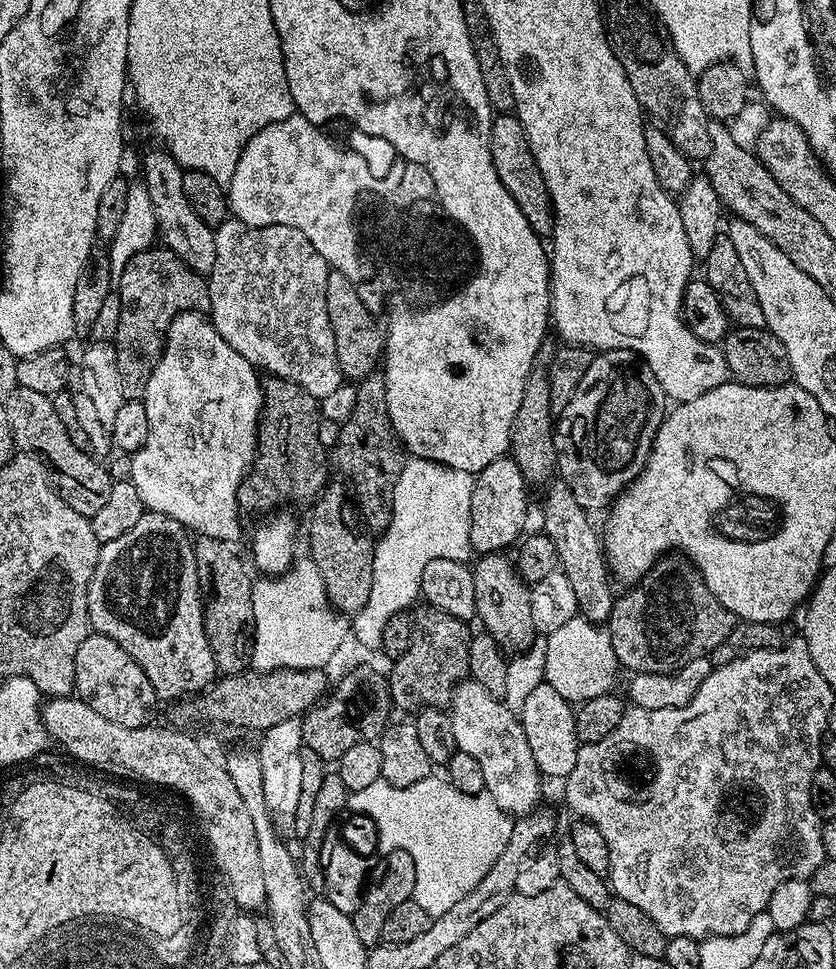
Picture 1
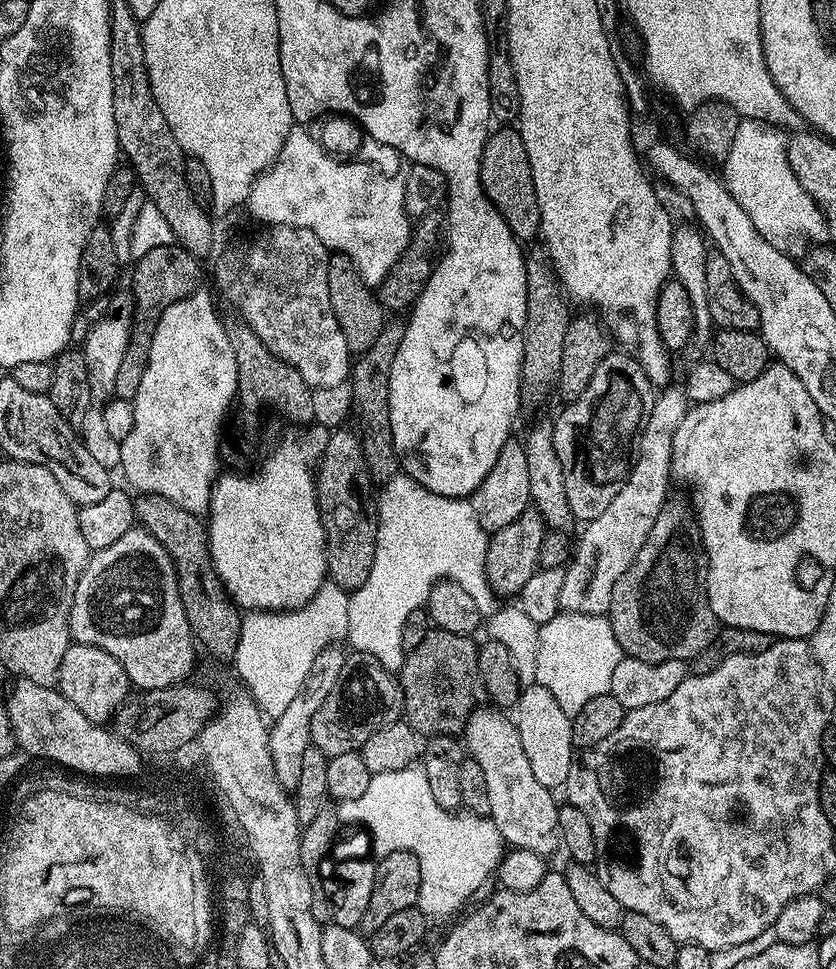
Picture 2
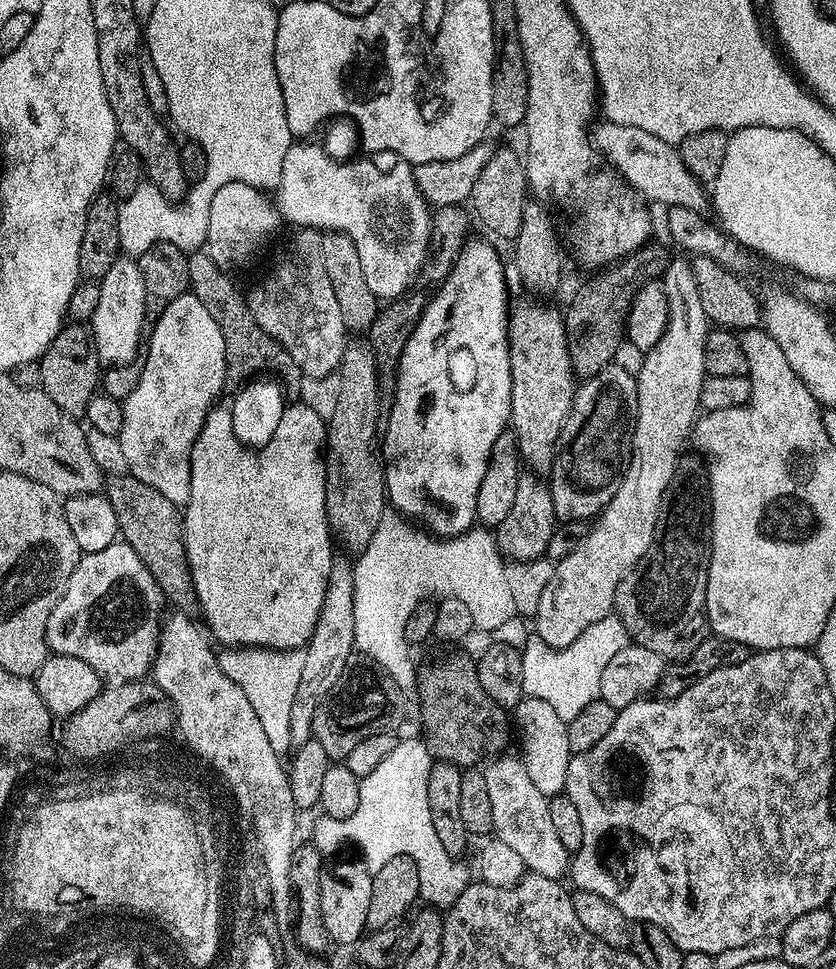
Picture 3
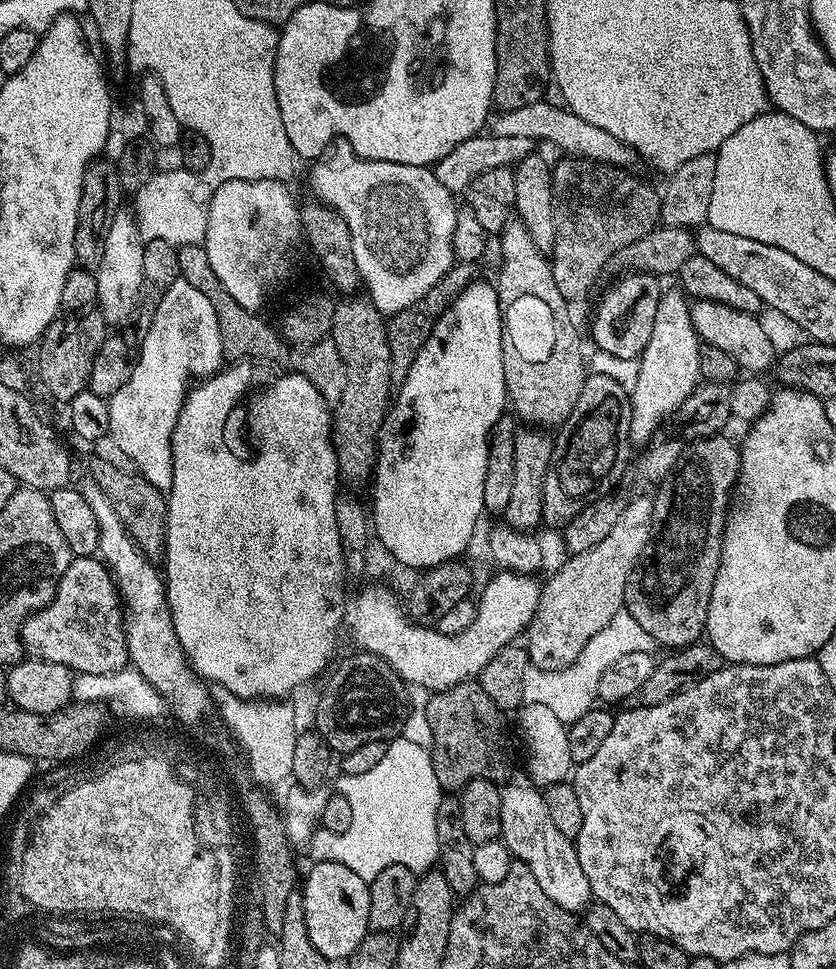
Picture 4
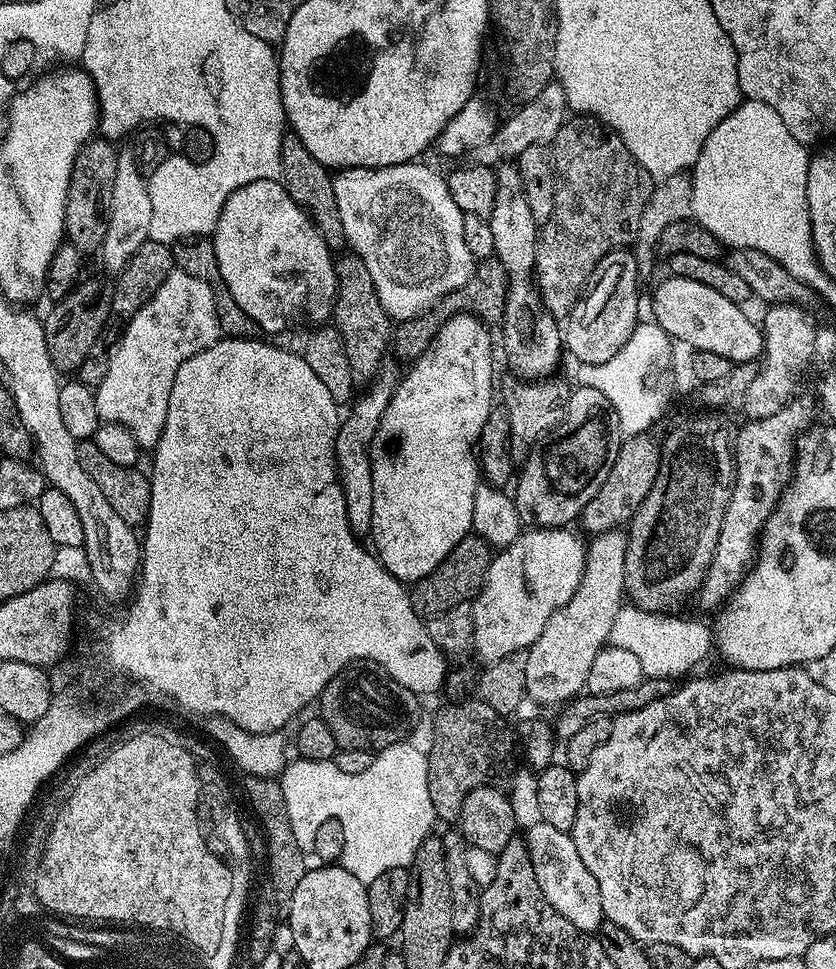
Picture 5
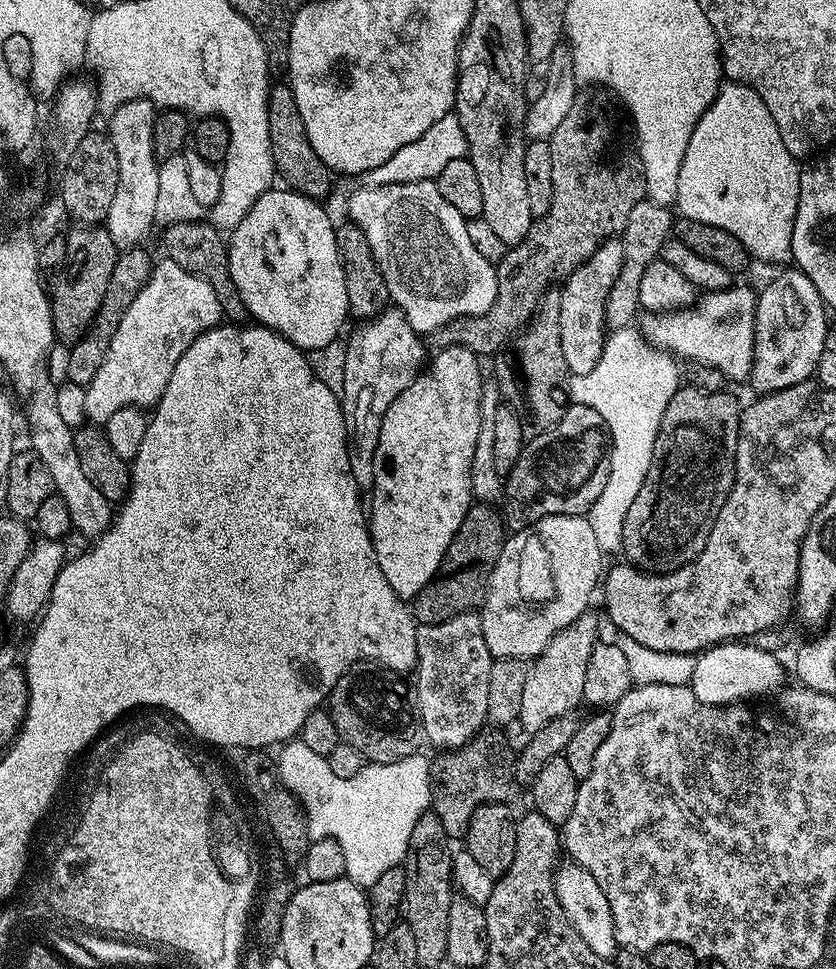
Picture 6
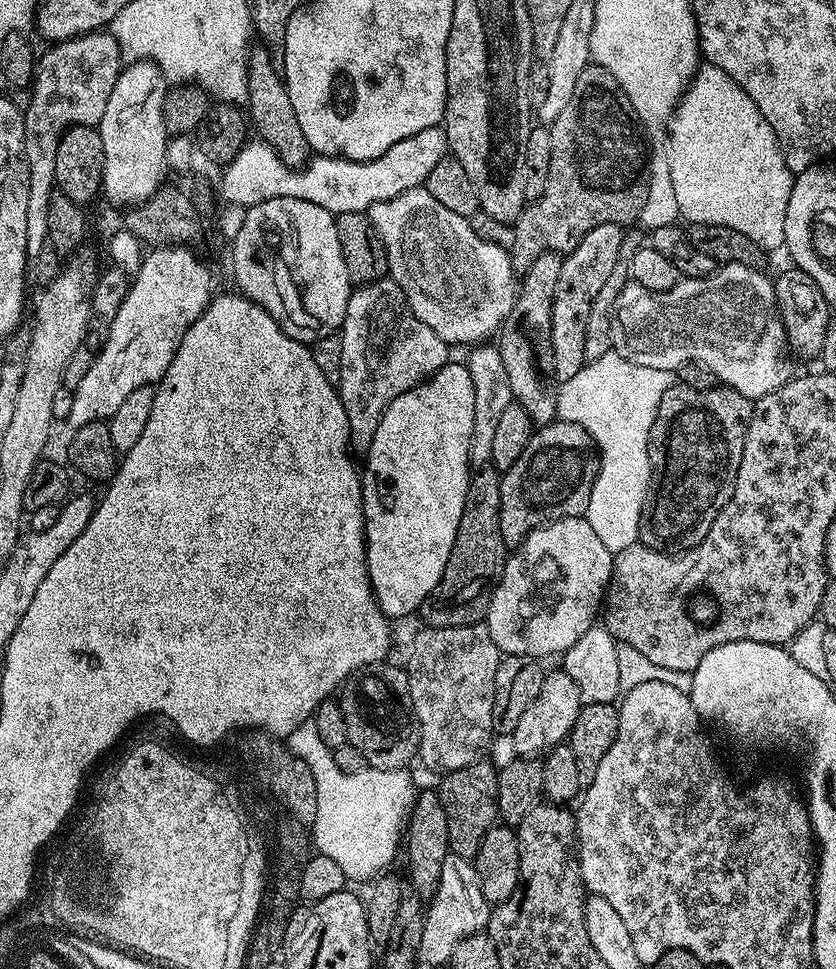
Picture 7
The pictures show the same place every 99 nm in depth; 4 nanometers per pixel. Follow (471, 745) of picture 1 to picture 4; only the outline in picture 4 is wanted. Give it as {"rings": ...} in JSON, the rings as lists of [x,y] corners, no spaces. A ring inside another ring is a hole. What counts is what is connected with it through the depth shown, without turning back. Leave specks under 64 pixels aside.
{"rings":[[[524,782],[512,783],[505,783],[500,788],[500,839],[519,863],[530,866],[530,874],[538,878],[538,886],[542,886],[542,890],[546,890],[546,895],[558,902],[562,910],[583,913],[584,909],[593,903],[594,897],[590,890],[590,882],[586,882],[586,873],[582,871],[582,862],[578,862],[575,843],[558,834],[554,821],[550,819],[550,814],[546,810],[543,791]]]}

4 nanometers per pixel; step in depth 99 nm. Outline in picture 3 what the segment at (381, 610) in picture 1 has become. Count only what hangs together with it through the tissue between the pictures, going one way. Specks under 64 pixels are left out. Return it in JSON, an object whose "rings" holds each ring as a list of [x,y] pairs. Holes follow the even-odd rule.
{"rings":[[[385,511],[378,522],[378,530],[374,530],[374,538],[370,538],[370,546],[355,557],[352,569],[354,570],[354,638],[356,639],[355,651],[361,657],[373,660],[404,693],[405,701],[416,700],[416,674],[418,664],[415,664],[407,652],[410,645],[404,641],[406,618],[414,606],[429,598],[443,598],[453,596],[458,602],[466,602],[470,609],[472,627],[479,632],[496,632],[507,629],[511,619],[518,616],[514,606],[514,598],[510,594],[510,585],[506,579],[506,560],[500,555],[496,545],[495,535],[483,526],[473,526],[459,536],[437,538],[423,531],[415,532],[413,525],[405,520],[403,515],[395,511]]]}

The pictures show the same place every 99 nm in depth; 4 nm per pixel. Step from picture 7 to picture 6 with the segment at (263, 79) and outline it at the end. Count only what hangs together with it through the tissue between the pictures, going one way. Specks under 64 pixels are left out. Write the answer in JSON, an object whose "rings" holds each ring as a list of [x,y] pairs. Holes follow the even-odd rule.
{"rings":[[[273,83],[269,87],[268,121],[270,122],[270,154],[276,164],[279,179],[284,179],[283,183],[291,191],[313,198],[324,198],[332,188],[334,176],[324,165],[322,158],[314,154],[314,146],[310,146],[310,138],[306,138],[306,126],[302,126],[302,114],[298,114],[298,102],[294,102],[294,94],[287,83]]]}

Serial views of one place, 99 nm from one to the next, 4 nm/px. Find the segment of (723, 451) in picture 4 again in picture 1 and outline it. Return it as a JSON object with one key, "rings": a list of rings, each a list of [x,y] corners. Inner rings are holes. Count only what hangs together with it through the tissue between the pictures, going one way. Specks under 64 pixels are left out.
{"rings":[[[657,562],[627,589],[625,596],[617,595],[607,618],[616,663],[621,669],[629,668],[632,674],[645,672],[668,676],[686,666],[686,662],[708,656],[737,623],[735,614],[714,598],[710,586],[706,586],[702,574],[691,563],[664,563]]]}

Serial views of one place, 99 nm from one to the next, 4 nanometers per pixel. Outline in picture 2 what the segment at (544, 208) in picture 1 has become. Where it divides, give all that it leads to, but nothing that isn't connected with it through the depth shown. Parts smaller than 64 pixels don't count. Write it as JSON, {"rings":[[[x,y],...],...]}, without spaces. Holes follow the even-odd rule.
{"rings":[[[500,126],[489,135],[486,146],[482,150],[480,163],[480,181],[484,187],[486,198],[506,218],[506,226],[521,242],[536,240],[540,235],[540,211],[538,198],[534,194],[534,178],[530,170],[530,158],[526,154],[526,146],[522,142],[519,131],[512,126]]]}

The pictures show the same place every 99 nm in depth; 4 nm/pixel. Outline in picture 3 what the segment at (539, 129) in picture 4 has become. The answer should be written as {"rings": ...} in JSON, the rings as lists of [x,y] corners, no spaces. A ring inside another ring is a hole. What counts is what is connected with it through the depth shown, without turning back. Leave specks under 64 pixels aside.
{"rings":[[[607,122],[598,124],[594,128],[596,151],[623,176],[635,192],[644,197],[645,201],[653,205],[664,204],[663,206],[668,208],[686,206],[695,212],[704,212],[709,207],[710,200],[706,195],[705,185],[690,171],[686,162],[682,162],[679,151],[673,145],[662,142],[662,138],[654,138],[654,134],[646,130],[638,130],[638,126]]]}

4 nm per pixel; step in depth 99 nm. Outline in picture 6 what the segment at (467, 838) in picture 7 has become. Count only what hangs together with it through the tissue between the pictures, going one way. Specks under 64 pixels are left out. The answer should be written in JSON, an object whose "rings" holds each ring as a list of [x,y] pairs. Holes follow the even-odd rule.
{"rings":[[[481,730],[461,748],[444,750],[430,768],[432,777],[432,802],[430,811],[442,822],[449,841],[463,837],[470,826],[470,818],[478,806],[504,802],[514,785],[514,769],[517,753],[507,744],[503,731]]]}

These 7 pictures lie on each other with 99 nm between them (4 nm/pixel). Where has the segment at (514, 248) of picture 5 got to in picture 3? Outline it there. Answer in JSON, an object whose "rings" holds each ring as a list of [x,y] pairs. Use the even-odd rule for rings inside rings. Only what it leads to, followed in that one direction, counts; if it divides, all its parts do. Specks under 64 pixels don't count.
{"rings":[[[528,298],[532,300],[520,300],[511,305],[508,313],[508,345],[510,346],[510,378],[512,379],[512,389],[510,390],[510,427],[514,430],[516,441],[518,442],[518,450],[520,451],[521,461],[537,476],[544,478],[552,471],[552,463],[556,460],[556,450],[560,442],[560,435],[564,429],[566,418],[572,409],[572,400],[576,396],[578,387],[578,377],[572,371],[572,363],[570,362],[570,350],[568,349],[568,339],[566,338],[566,330],[564,329],[564,312],[561,309],[551,308],[548,302],[540,298]]]}

